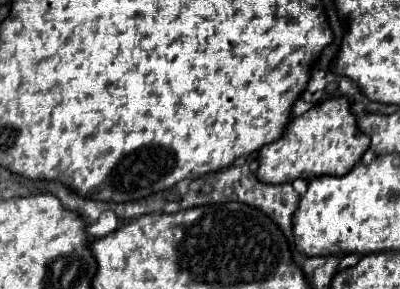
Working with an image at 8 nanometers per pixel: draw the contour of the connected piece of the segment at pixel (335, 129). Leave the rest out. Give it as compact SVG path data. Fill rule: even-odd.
M345 96L329 98L323 104L313 106L303 116L293 118L283 138L267 144L259 152L257 178L265 184L293 182L295 178L311 180L313 176L343 176L347 174L369 148L369 136L357 128L357 120L351 112L351 102Z

